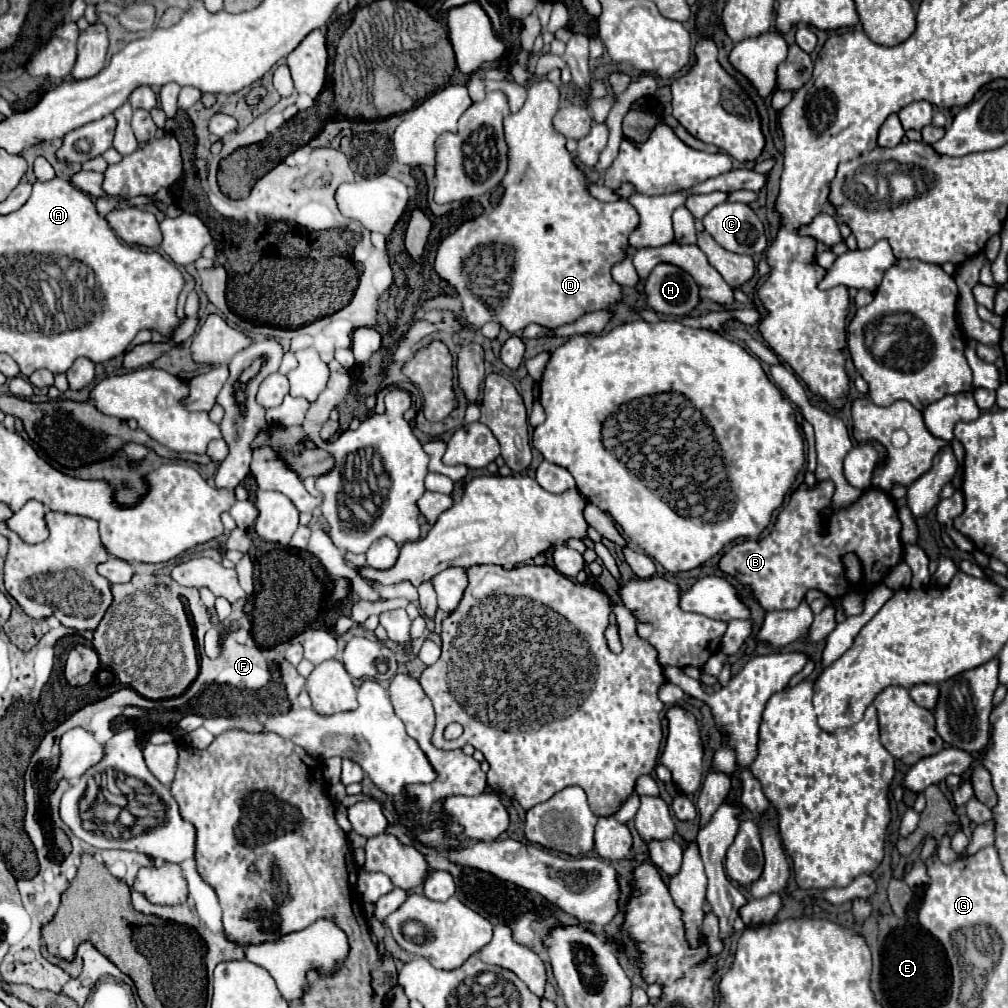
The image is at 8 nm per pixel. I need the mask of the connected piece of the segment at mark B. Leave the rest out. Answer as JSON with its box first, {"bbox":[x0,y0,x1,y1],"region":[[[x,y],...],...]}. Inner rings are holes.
{"bbox":[718,481,904,611],"region":[[[816,481],[814,487],[800,483],[792,491],[788,505],[778,513],[768,537],[746,539],[730,547],[720,557],[718,569],[748,587],[752,599],[756,599],[764,611],[796,609],[808,589],[818,589],[830,599],[842,599],[848,593],[868,595],[884,581],[884,575],[902,561],[904,543],[900,539],[902,525],[896,507],[886,491],[870,487],[850,507],[840,507],[834,509],[832,515],[826,515],[824,511],[832,507],[832,495],[832,481]],[[848,553],[854,553],[862,565],[862,579],[856,585],[846,579],[842,559]]]}

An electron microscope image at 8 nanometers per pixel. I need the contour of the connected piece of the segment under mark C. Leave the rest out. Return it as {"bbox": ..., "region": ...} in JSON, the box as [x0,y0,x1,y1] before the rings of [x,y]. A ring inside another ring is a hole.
{"bbox":[702,203,768,255],"region":[[[720,203],[702,219],[702,223],[726,251],[756,255],[768,247],[764,225],[746,203]]]}

